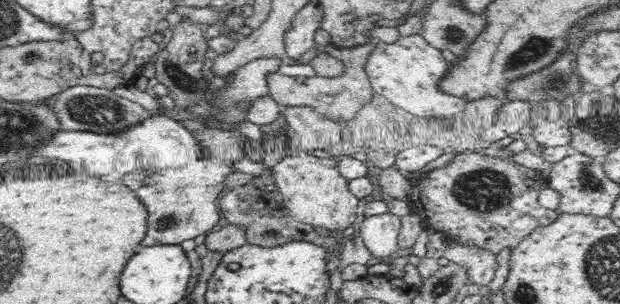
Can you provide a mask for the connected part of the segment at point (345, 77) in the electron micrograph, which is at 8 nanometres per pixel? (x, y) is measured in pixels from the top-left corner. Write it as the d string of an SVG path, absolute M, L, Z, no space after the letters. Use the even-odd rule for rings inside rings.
M315 42L312 49L318 52L326 51L326 53L334 55L336 59L340 59L344 63L345 72L338 77L331 78L318 75L309 78L295 78L280 73L272 73L272 75L268 75L272 100L276 101L280 107L310 107L330 121L354 119L356 113L364 105L368 105L374 97L375 92L364 68L367 65L368 55L372 53L374 47L376 45L372 45L372 43L365 43L365 45L352 48L339 48L334 44L325 48Z

